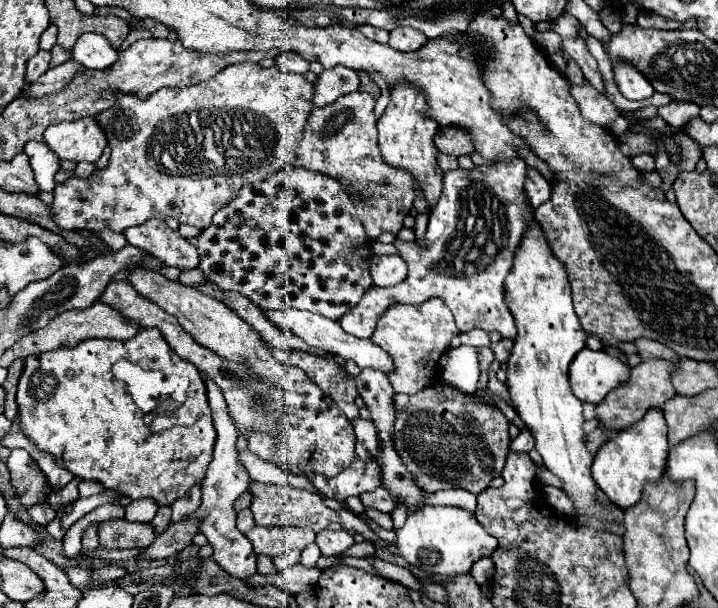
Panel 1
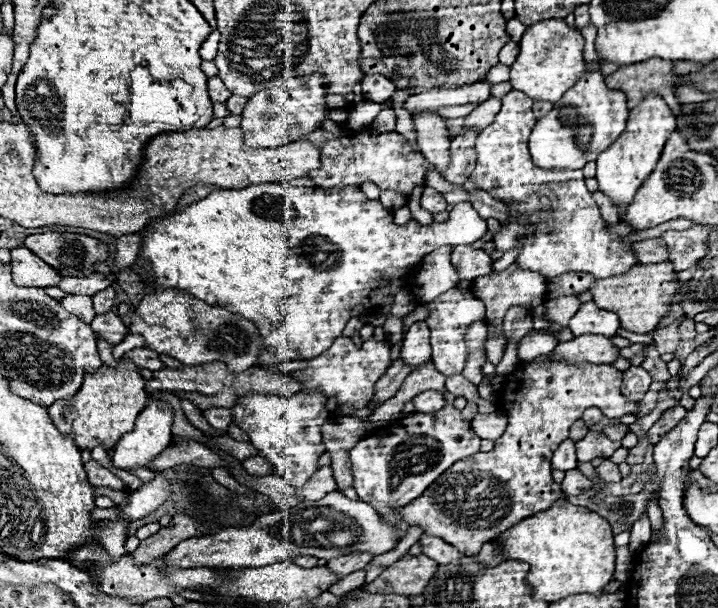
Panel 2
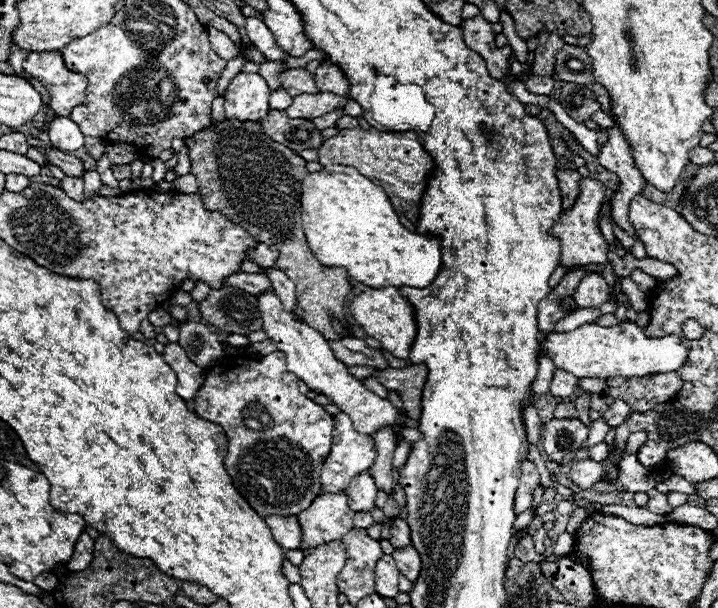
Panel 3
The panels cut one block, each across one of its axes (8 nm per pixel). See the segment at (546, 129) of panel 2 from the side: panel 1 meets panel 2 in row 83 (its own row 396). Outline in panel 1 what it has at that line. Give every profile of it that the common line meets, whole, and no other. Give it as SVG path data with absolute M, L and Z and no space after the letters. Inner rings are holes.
M582 348L570 364L570 386L576 398L598 404L618 384L626 382L630 368L616 356L608 356L604 350L594 352Z

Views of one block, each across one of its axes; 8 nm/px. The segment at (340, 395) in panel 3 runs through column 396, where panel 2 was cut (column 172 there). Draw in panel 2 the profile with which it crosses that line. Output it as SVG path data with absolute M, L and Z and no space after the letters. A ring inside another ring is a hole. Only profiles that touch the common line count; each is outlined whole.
M154 400L150 402L136 418L136 424L134 424L134 430L128 432L118 444L116 444L116 450L114 450L114 456L112 456L112 464L116 468L122 468L122 470L134 470L134 468L150 468L150 462L160 454L164 452L170 442L172 442L172 434L170 434L170 428L172 428L172 418L174 418L174 412L172 408L162 402L162 400Z

